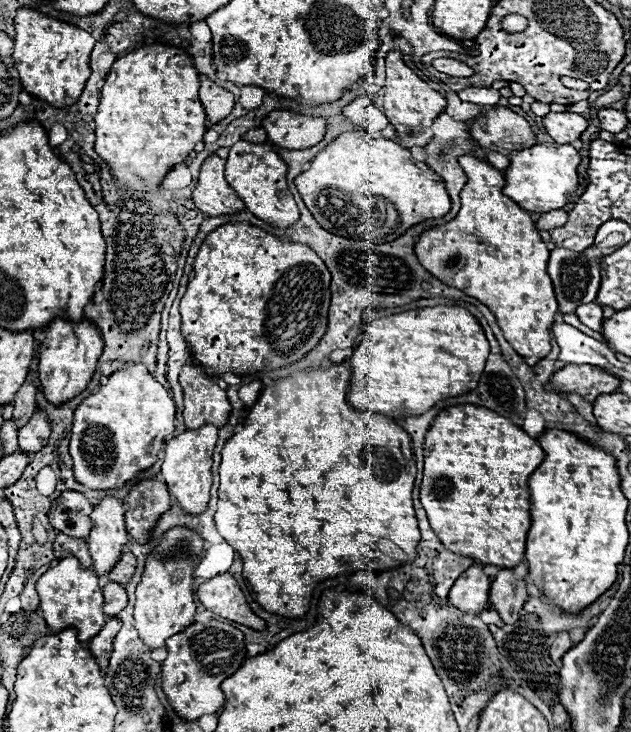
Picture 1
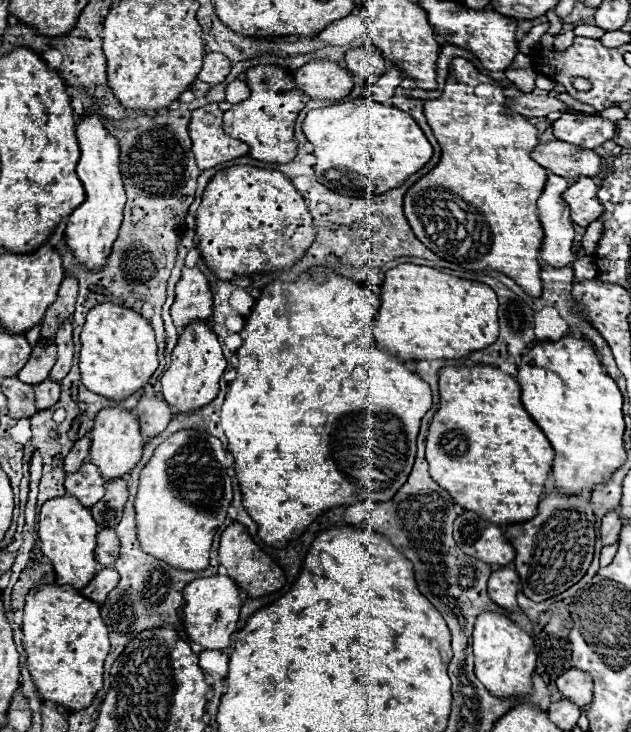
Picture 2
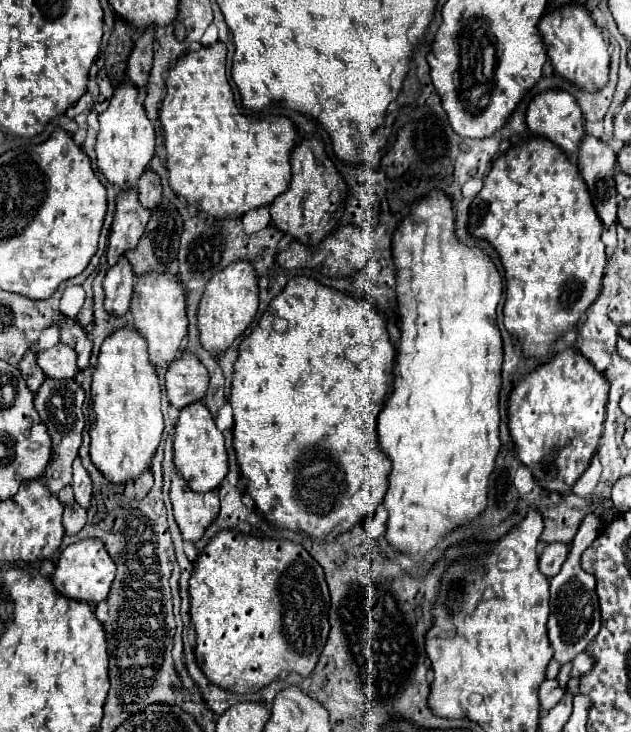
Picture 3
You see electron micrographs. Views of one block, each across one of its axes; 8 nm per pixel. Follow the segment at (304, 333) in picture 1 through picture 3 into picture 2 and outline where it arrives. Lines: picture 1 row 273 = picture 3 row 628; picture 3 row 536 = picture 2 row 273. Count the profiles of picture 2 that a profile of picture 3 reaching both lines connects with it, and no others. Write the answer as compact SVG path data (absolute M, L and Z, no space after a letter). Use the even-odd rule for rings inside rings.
M232 166L220 170L204 190L196 214L196 236L206 266L222 282L256 272L290 270L312 246L316 228L304 198L276 170Z

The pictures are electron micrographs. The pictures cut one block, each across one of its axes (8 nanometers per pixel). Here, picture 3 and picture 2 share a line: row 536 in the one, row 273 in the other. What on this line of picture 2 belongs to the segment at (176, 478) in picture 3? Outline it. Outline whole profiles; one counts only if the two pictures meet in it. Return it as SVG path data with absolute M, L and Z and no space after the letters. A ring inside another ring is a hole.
M198 268L182 270L182 278L176 284L176 300L170 312L178 334L182 334L188 324L208 320L212 316L212 294L204 274Z

